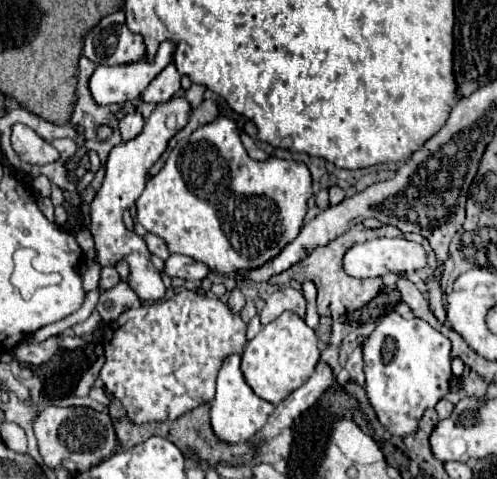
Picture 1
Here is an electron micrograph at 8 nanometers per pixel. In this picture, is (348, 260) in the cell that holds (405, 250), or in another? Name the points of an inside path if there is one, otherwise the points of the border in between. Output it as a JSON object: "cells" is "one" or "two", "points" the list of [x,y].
{"cells":"one","points":[[377,258]]}

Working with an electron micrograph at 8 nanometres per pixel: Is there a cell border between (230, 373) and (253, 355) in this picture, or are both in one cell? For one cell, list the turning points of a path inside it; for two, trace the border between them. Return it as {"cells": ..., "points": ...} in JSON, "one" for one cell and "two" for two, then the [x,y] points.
{"cells":"two","points":[[242,353],[240,368],[247,385],[253,389],[255,395],[276,406]]}

